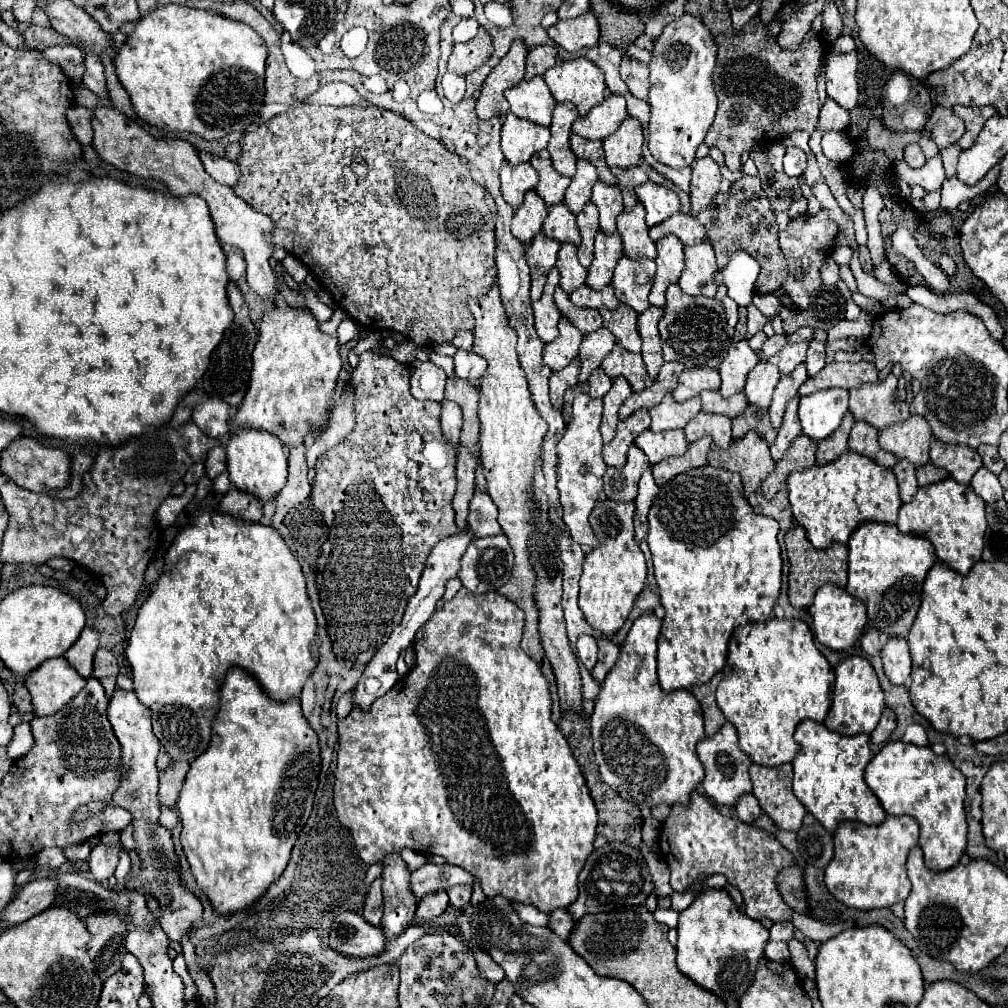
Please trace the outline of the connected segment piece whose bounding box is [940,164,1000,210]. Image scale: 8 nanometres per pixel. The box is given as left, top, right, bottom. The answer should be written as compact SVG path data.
M996 164L992 170L974 186L966 186L962 182L958 182L956 178L948 178L941 188L940 207L944 210L956 210L960 202L964 200L972 200L980 193L985 192L992 185L996 184L1000 172L1000 164Z

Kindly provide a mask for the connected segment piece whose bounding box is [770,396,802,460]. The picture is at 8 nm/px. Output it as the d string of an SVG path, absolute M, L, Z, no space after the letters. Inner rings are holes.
M796 396L788 402L782 428L776 436L776 442L770 446L772 460L780 460L784 456L784 452L788 450L788 446L792 444L792 440L800 434L802 434L802 428L800 428L800 420L798 420L798 396Z

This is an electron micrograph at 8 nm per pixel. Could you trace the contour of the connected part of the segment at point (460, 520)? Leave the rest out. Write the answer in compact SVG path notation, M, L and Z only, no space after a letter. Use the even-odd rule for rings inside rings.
M458 446L458 464L456 464L456 478L458 478L458 488L454 494L454 512L456 512L456 526L458 528L468 528L466 518L468 518L468 504L474 494L474 472L476 472L478 460L468 448Z

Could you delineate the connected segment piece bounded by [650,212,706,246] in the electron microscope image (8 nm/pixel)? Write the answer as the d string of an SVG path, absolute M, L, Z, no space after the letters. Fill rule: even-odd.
M678 212L676 216L670 216L664 220L664 224L656 224L656 228L650 228L650 238L656 242L664 238L666 234L674 234L682 240L682 244L698 244L706 238L704 226L692 216L692 214L682 214Z

